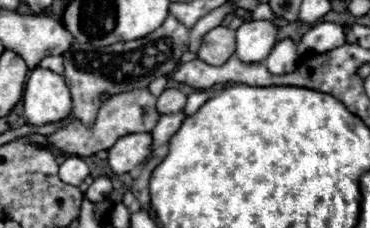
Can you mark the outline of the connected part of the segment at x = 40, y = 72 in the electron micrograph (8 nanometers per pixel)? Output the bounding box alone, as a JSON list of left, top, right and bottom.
[23,66,71,126]

